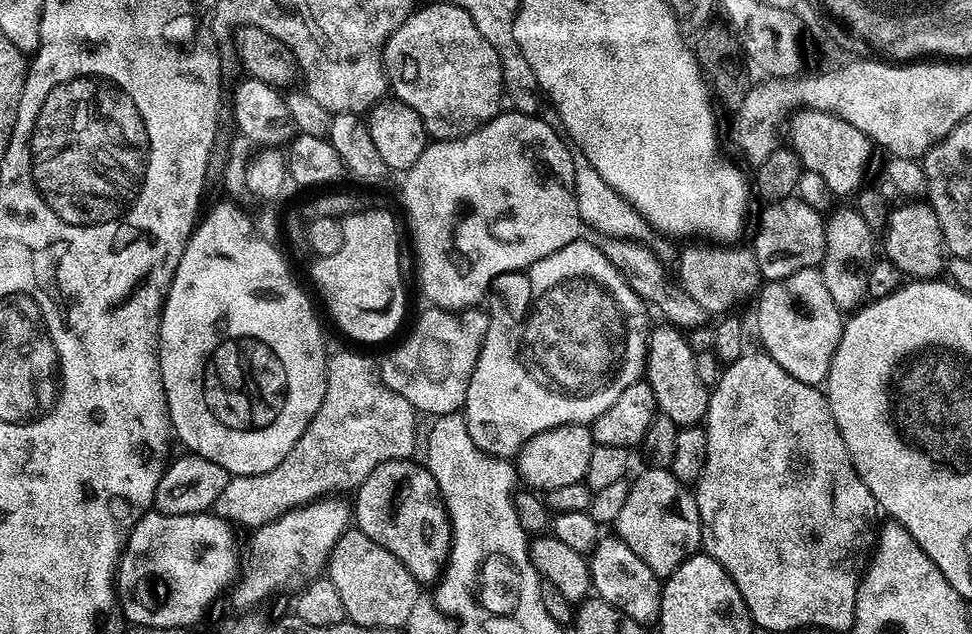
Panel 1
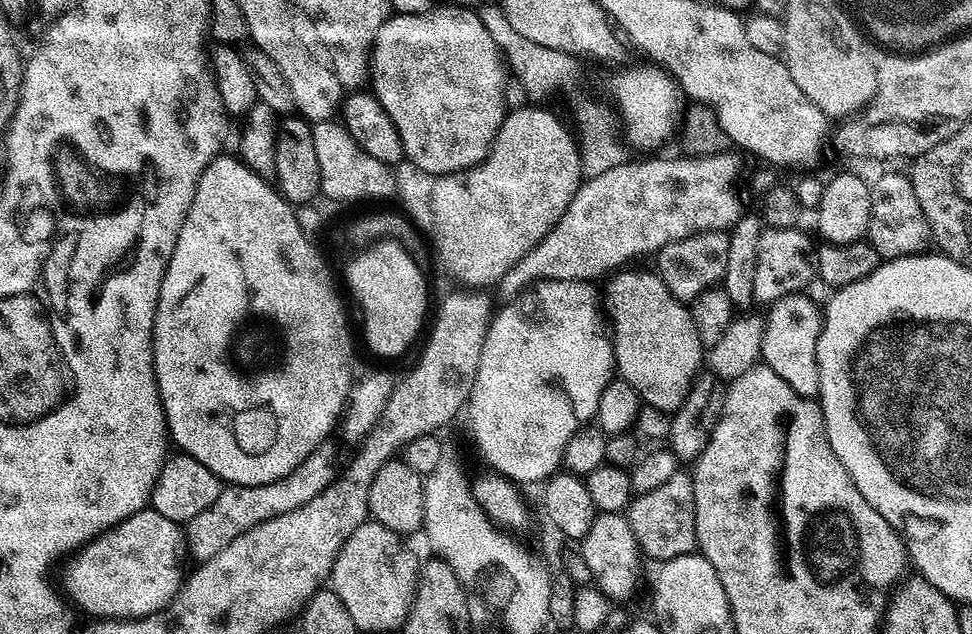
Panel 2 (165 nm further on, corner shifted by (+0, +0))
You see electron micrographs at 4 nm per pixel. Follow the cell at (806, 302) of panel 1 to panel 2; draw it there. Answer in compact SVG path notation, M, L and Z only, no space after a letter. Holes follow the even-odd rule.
M808 294L783 296L767 309L768 316L763 317L764 333L761 334L760 355L794 394L805 398L816 398L820 394L820 375L816 351L822 327L822 308L808 297Z

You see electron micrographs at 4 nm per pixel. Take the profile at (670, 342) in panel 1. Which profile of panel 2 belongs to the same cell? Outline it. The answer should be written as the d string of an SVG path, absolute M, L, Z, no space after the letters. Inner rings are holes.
M617 271L607 281L608 289L602 292L602 304L610 321L612 353L616 359L615 371L619 379L634 386L643 403L671 414L680 409L682 402L686 402L686 394L690 394L692 383L701 375L702 365L706 360L706 349L698 338L698 330L694 326L689 305L676 298L655 271L628 271Z

